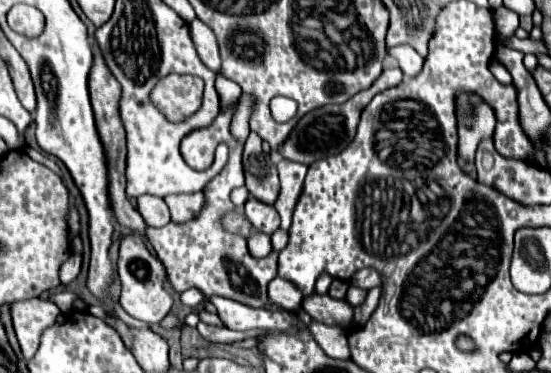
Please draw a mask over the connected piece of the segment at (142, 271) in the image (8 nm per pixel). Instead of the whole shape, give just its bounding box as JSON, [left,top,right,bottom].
[118,233,172,325]

